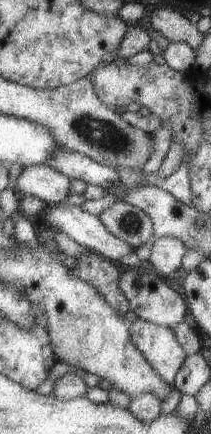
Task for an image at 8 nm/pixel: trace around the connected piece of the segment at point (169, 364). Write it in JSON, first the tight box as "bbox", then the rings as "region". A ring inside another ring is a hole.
{"bbox":[130,318,186,386],"region":[[[138,318],[130,323],[130,339],[164,383],[173,386],[186,356],[173,329]]]}

